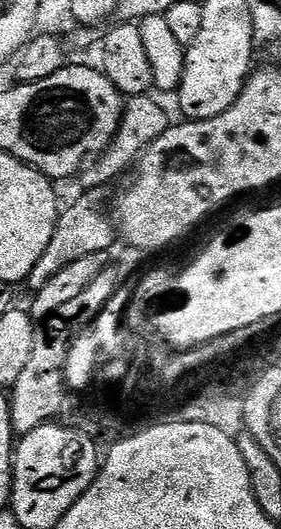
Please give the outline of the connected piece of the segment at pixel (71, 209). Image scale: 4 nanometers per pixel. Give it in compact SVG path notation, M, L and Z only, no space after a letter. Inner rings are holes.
M100 189L89 190L77 203L72 203L69 207L65 206L61 210L56 219L54 237L50 237L50 245L46 245L42 257L38 257L38 265L34 265L34 269L28 274L26 283L27 286L32 286L33 292L40 291L42 285L50 281L50 277L62 273L62 269L66 269L70 261L79 261L81 257L90 257L90 253L99 251L111 252L112 242L118 239L118 231L109 212L108 215L104 212L104 193Z

